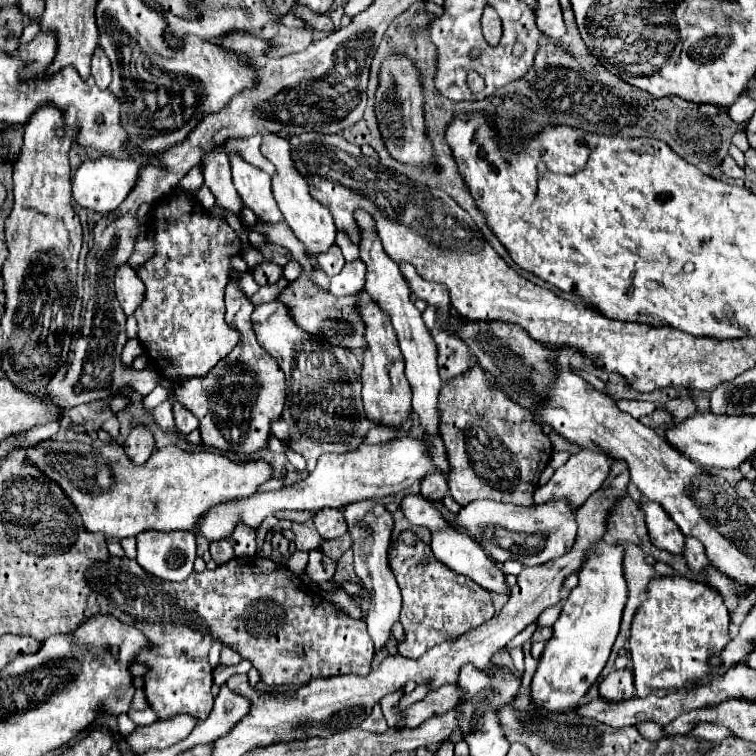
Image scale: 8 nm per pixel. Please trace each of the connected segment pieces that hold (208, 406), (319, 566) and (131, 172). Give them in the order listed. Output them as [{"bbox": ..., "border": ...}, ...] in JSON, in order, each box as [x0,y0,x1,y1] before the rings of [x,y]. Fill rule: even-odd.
[{"bbox":[175,285,285,453],"border":[[[227,285],[225,303],[225,323],[241,335],[237,347],[207,375],[175,383],[175,397],[199,419],[203,445],[219,451],[251,453],[265,447],[271,431],[271,421],[281,415],[281,409],[285,405],[285,375],[277,361],[269,353],[265,353],[263,347],[259,347],[251,327],[251,313],[255,307],[239,291],[237,285]]]},{"bbox":[305,549,335,583],"border":[[[313,549],[309,551],[309,563],[305,573],[315,581],[315,583],[325,583],[331,581],[333,573],[335,573],[335,561],[327,555],[323,555],[321,549]]]},{"bbox":[73,155,139,213],"border":[[[101,155],[99,159],[85,159],[75,175],[73,175],[73,199],[77,205],[99,211],[99,213],[111,213],[119,207],[119,203],[125,199],[125,195],[133,189],[139,173],[139,161],[133,163],[133,159],[113,157],[113,155]]]}]

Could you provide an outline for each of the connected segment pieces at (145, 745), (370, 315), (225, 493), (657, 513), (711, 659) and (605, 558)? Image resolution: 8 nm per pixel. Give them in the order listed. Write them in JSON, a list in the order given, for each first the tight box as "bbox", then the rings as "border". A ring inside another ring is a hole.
[{"bbox":[125,715,195,755],"border":[[[175,715],[173,719],[155,721],[147,727],[137,727],[133,733],[125,737],[127,745],[131,747],[133,755],[143,755],[147,751],[163,751],[169,749],[173,743],[179,743],[189,735],[189,731],[195,727],[193,719],[189,715]]]},{"bbox":[357,291,411,427],"border":[[[367,291],[357,293],[357,313],[365,323],[365,341],[367,347],[363,351],[363,369],[361,369],[361,383],[363,383],[363,407],[369,419],[383,419],[385,427],[399,425],[411,411],[411,387],[403,373],[403,355],[397,347],[397,335],[389,313],[383,311]]]},{"bbox":[29,441,273,539],"border":[[[41,441],[35,447],[29,447],[29,461],[37,463],[53,481],[57,481],[67,497],[79,509],[87,531],[99,531],[111,539],[135,537],[141,531],[197,531],[201,517],[215,505],[245,499],[253,495],[259,485],[273,477],[273,467],[265,459],[253,459],[235,463],[219,453],[209,451],[183,451],[175,445],[155,449],[153,455],[143,465],[135,465],[115,441],[85,445],[77,441]]]},{"bbox":[641,503,685,555],"border":[[[657,503],[641,505],[645,513],[645,523],[649,531],[649,539],[657,549],[663,549],[671,555],[683,555],[685,553],[685,535],[677,531],[677,525],[673,519],[657,507]]]},{"bbox":[629,577,731,697],"border":[[[663,577],[649,583],[647,599],[641,603],[633,617],[629,651],[633,657],[633,675],[635,675],[635,697],[651,695],[657,689],[681,689],[693,687],[699,681],[707,679],[721,665],[721,651],[731,641],[729,637],[729,611],[723,605],[721,595],[707,583],[693,581],[687,577]]]},{"bbox":[531,539,629,711],"border":[[[599,539],[585,555],[579,569],[579,585],[571,589],[563,601],[559,619],[553,625],[553,637],[545,643],[537,671],[531,681],[531,697],[537,707],[547,711],[571,711],[579,705],[581,697],[595,683],[603,671],[615,637],[619,633],[621,613],[625,609],[629,589],[623,571],[625,549],[617,543]]]}]

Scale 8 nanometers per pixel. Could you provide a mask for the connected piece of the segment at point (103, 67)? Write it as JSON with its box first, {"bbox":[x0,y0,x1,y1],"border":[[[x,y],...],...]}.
{"bbox":[91,47,111,89],"border":[[[101,47],[95,49],[93,53],[93,61],[91,61],[91,77],[95,79],[99,89],[107,89],[111,83],[111,63],[107,59],[107,55],[103,53]]]}

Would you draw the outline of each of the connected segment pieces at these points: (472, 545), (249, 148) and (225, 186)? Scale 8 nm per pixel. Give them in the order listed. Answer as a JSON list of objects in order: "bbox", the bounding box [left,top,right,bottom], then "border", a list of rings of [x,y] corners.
[{"bbox":[401,493,509,595],"border":[[[415,493],[405,495],[403,501],[401,501],[401,511],[403,511],[403,515],[409,519],[409,523],[421,525],[421,527],[429,529],[429,533],[431,533],[431,549],[433,549],[433,555],[435,555],[439,561],[443,561],[443,563],[445,563],[447,567],[451,567],[453,571],[457,571],[457,573],[461,573],[461,575],[465,575],[465,577],[471,577],[475,583],[479,583],[481,587],[485,587],[485,589],[489,589],[489,591],[493,591],[493,593],[505,593],[505,595],[509,593],[509,589],[507,589],[507,585],[505,585],[503,573],[497,569],[495,561],[491,561],[491,559],[487,557],[487,553],[481,549],[481,545],[477,545],[475,539],[471,539],[465,531],[461,531],[459,527],[451,525],[451,523],[447,521],[447,517],[445,517],[441,511],[437,511],[437,509],[433,507],[431,501],[423,499],[421,493],[417,493],[417,495],[415,495]]]},{"bbox":[223,135,275,175],"border":[[[255,135],[249,139],[229,139],[227,145],[223,147],[223,151],[225,153],[239,153],[247,163],[251,163],[251,165],[267,171],[269,175],[273,175],[275,167],[261,155],[259,145],[261,145],[261,135]]]},{"bbox":[201,145,243,215],"border":[[[221,145],[213,147],[211,151],[207,151],[201,159],[203,165],[203,177],[205,177],[205,185],[211,189],[211,193],[215,195],[215,201],[221,209],[231,211],[235,215],[239,215],[243,201],[237,197],[237,191],[233,187],[231,181],[231,167],[229,167],[229,159],[227,155],[221,151]]]}]

